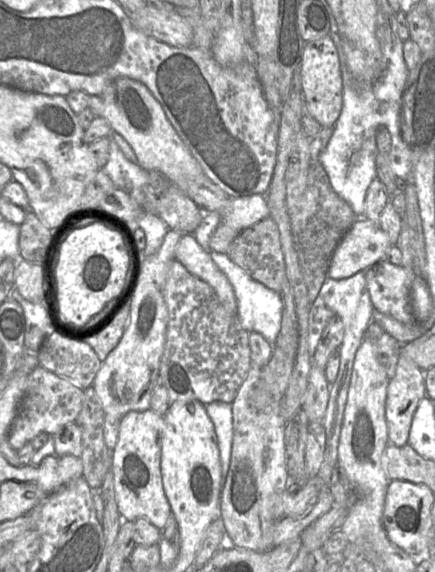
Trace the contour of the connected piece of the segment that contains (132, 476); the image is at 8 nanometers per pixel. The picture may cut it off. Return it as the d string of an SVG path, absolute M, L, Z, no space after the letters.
M151 409L130 411L120 418L117 444L111 451L115 498L121 517L131 521L147 518L159 530L165 527L172 513L161 473L163 428L164 415Z

